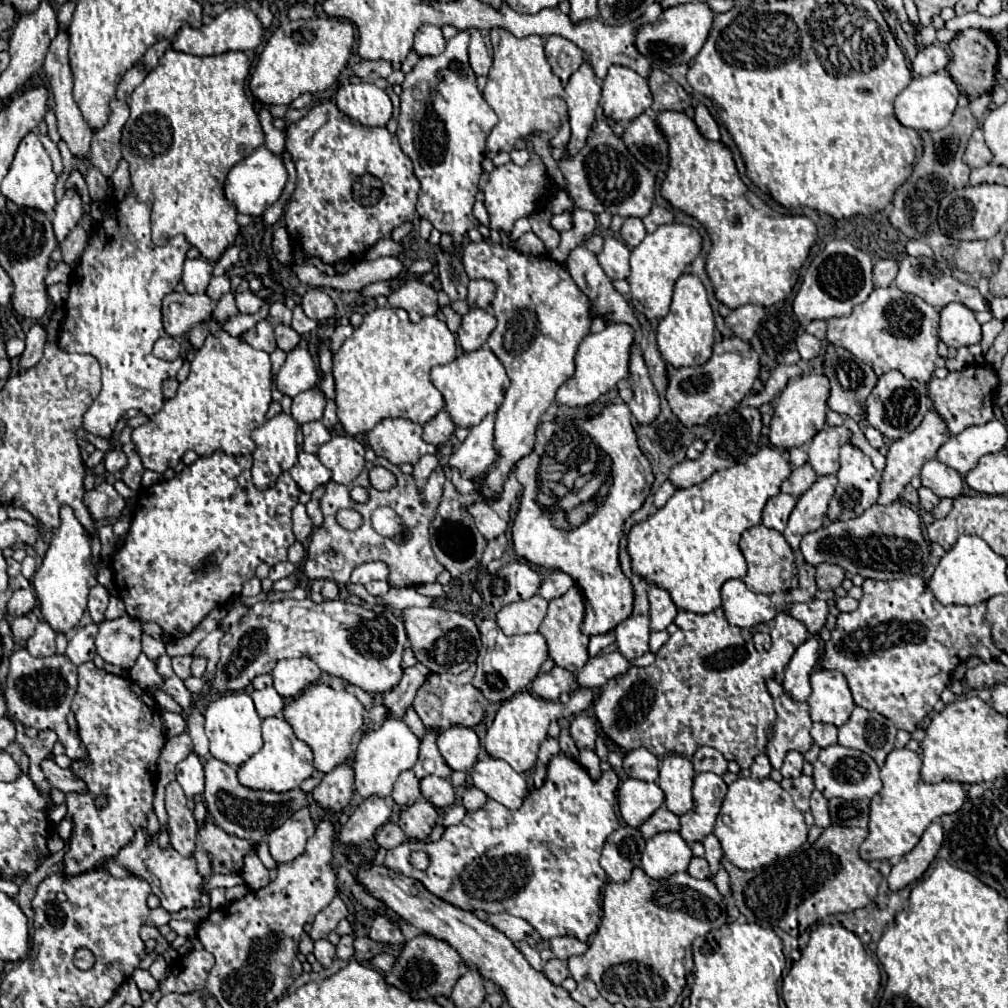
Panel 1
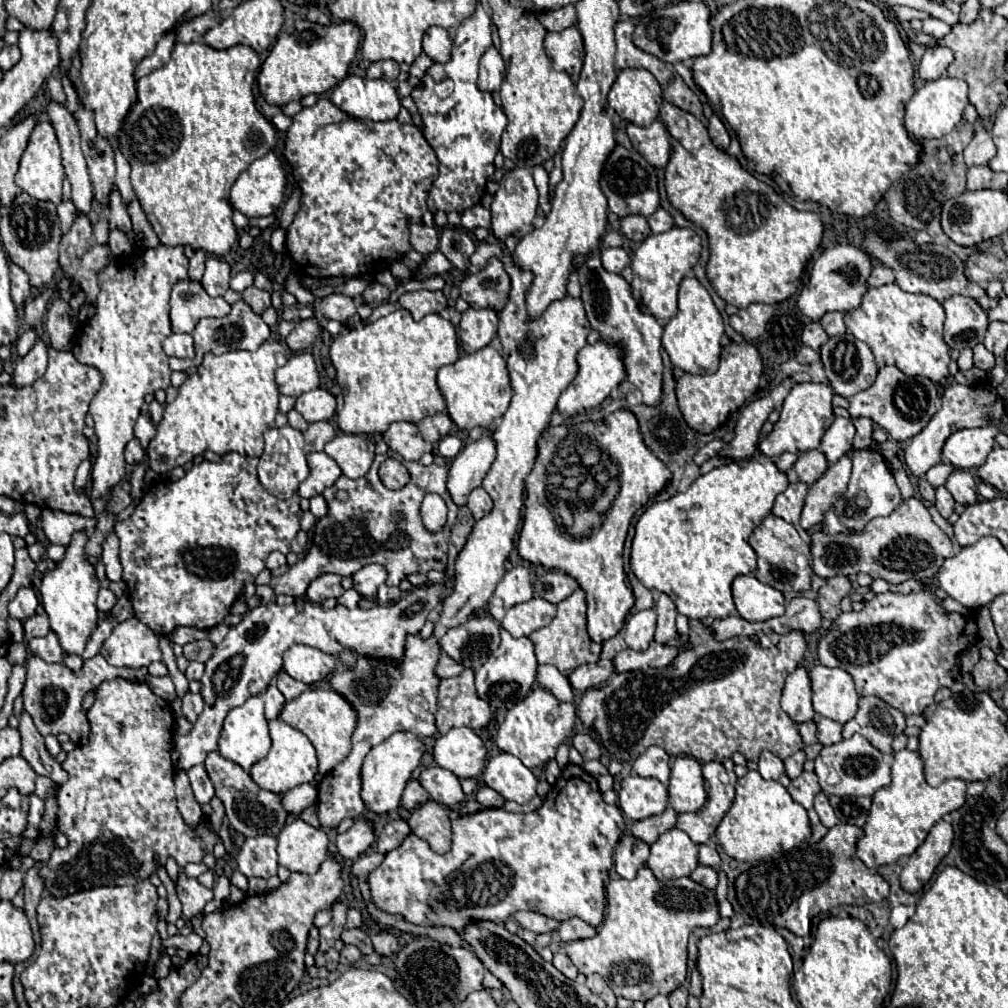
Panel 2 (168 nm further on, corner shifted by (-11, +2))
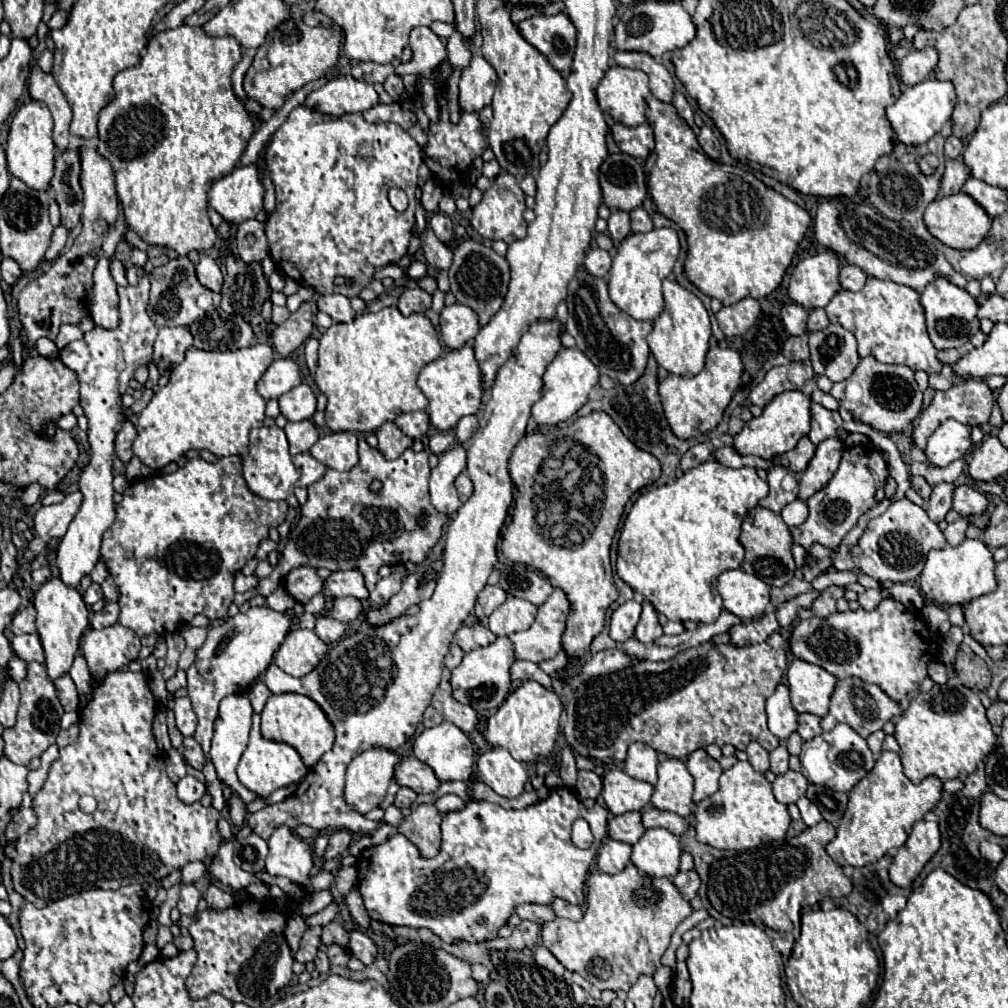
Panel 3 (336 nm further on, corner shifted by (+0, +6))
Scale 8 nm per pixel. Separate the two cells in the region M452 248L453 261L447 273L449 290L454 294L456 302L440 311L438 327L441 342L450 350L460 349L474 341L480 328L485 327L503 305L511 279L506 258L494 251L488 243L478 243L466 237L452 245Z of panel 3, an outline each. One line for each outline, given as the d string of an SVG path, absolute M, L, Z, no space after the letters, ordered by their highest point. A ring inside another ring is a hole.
M466 237L452 245L452 248L453 261L447 269L449 290L454 294L457 303L474 310L478 324L480 327L485 327L503 305L511 279L508 262L488 243L478 243L472 238Z
M453 303L443 307L439 313L440 325L438 327L441 342L450 350L460 349L467 343L474 341L480 332L478 317L473 309Z

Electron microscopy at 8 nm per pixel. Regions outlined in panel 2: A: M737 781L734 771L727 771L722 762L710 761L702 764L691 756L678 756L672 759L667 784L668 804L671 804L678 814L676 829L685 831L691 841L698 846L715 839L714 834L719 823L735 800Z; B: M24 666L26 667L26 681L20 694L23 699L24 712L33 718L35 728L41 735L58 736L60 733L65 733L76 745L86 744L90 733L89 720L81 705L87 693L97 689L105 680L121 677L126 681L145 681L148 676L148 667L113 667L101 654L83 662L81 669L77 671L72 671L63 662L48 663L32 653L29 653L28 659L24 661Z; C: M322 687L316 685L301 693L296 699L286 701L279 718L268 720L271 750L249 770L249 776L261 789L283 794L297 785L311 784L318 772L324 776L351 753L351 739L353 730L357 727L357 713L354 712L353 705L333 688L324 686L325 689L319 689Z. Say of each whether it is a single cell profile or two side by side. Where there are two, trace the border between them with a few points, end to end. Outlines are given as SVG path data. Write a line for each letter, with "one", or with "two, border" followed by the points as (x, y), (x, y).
A: two, border (702, 764), (701, 772), (706, 794), (705, 801), (697, 810), (680, 812), (678, 814)
B: one
C: two, border (279, 718), (298, 728), (308, 739), (315, 752), (318, 771)

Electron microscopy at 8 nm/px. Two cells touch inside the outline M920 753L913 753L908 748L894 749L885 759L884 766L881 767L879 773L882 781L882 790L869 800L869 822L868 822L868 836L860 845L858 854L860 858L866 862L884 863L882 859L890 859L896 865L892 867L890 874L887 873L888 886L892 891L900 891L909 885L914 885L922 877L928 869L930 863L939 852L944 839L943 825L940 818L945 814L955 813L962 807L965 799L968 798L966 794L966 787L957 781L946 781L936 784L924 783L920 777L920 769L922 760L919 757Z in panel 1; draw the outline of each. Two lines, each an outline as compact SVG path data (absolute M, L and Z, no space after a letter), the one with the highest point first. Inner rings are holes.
M908 748L894 749L885 759L884 766L881 767L879 773L882 781L882 790L869 800L869 822L868 822L868 836L860 845L858 854L860 858L866 862L884 863L882 859L897 860L904 857L906 853L910 853L914 846L924 834L924 831L931 823L945 814L955 813L962 807L965 799L968 798L966 794L966 787L957 781L946 781L936 784L924 783L920 777L920 769L922 760L919 757L920 753L913 753Z
M937 819L926 828L920 841L910 853L894 861L896 865L892 867L890 874L886 875L890 889L896 892L919 882L922 874L939 852L943 839L943 825Z

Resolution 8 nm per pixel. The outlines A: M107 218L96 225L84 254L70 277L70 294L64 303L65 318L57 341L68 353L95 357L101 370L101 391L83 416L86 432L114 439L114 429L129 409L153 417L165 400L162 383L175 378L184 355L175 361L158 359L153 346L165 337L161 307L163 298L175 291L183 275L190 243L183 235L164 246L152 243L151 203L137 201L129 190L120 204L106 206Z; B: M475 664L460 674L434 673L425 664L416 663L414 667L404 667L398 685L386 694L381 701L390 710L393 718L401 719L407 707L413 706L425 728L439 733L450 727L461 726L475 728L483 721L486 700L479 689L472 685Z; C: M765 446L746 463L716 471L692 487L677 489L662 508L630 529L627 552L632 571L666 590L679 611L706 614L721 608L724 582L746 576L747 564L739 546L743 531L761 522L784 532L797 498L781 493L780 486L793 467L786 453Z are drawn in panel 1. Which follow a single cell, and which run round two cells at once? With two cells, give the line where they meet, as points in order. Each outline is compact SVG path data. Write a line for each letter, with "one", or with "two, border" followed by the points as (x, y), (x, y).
A: one
B: two, border (432, 674), (417, 689), (412, 702), (413, 705)
C: two, border (780, 493), (772, 496), (765, 503), (761, 512), (761, 521)

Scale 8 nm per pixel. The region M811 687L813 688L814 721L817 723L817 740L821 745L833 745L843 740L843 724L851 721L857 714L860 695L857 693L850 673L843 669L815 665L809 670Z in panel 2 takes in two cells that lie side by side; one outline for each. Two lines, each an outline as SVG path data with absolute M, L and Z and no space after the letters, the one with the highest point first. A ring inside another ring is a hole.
M815 665L809 670L815 714L837 723L847 723L857 714L860 695L850 673Z
M815 716L814 721L817 723L817 740L821 745L833 745L843 740L843 724L833 721L828 717Z

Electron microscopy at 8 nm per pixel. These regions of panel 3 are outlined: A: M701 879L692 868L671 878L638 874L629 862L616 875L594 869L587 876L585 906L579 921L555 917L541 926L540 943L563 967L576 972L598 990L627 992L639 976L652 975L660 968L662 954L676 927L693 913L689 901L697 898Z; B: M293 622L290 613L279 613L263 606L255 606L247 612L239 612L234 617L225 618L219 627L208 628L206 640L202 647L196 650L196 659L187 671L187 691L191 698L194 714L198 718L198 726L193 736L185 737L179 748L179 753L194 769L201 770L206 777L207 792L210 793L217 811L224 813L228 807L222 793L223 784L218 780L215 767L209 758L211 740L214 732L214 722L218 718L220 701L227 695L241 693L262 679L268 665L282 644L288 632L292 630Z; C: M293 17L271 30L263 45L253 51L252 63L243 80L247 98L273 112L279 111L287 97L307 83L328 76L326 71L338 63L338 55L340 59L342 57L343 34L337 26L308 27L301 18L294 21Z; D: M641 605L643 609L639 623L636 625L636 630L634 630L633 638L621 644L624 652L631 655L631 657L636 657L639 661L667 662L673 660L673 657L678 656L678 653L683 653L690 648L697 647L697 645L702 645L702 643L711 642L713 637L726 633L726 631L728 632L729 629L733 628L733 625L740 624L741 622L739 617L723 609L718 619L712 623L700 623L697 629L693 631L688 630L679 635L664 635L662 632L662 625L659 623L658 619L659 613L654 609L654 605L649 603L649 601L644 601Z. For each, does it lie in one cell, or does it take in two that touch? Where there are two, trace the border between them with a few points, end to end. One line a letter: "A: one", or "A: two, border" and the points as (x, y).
A: two, border (672, 879), (671, 882), (688, 902)
B: two, border (193, 735), (204, 755), (204, 764), (201, 769)
C: one
D: two, border (662, 633), (650, 642), (642, 642), (633, 638)

